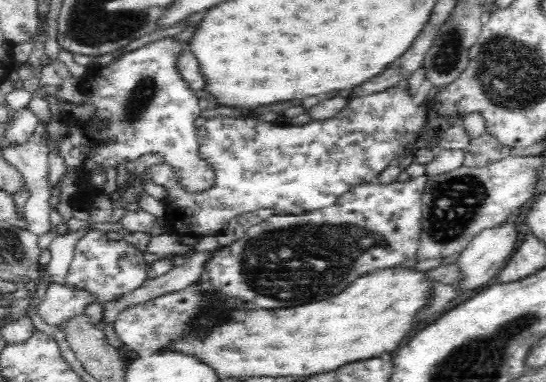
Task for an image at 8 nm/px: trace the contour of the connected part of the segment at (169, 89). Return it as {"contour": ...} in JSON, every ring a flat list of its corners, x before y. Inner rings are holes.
{"contour":[[175,36,157,39,143,47,124,53,119,59,103,68,94,71,88,69,79,79,83,104,93,104,95,115,89,121,82,120,83,125,80,130,70,132,58,144,59,155,65,159,67,170,79,172,77,189,72,195,77,200,78,206,76,207,86,207,92,195,102,192,88,183,88,176,97,165,101,165,106,172,115,171,118,165,125,166,128,161,135,162,142,155,149,155,149,153,161,155,163,163,172,169,177,184,185,192,195,196,199,193,209,192,216,187,215,166,201,156,203,150,200,148,200,131,194,125,202,112,198,105,199,97,187,85,185,78,179,72,179,66,177,66,179,55,188,50,189,42,175,39],[86,129,89,131,89,135,87,135,87,140,82,143,80,135]]}

